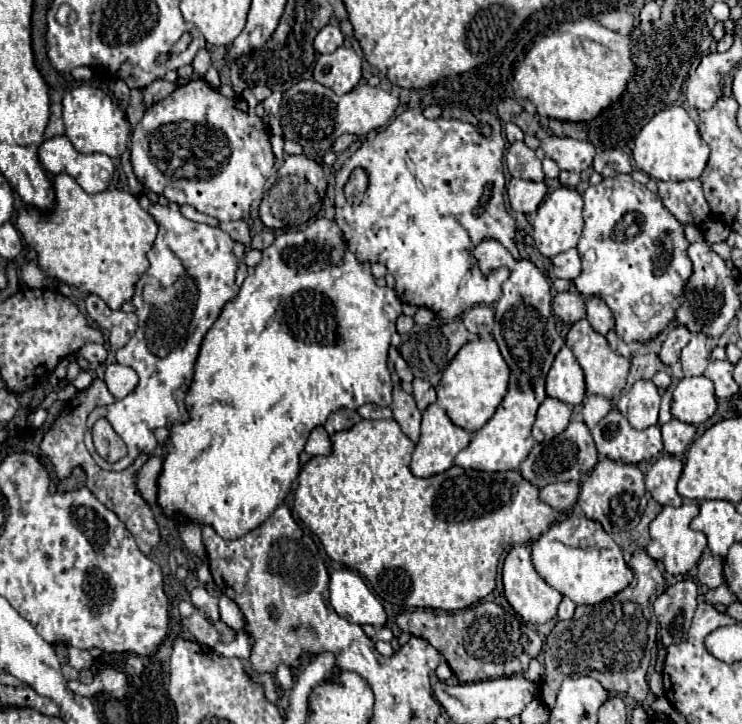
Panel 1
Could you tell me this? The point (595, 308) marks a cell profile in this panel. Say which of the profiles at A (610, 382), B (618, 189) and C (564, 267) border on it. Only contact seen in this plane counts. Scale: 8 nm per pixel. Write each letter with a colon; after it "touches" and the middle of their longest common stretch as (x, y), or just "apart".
A: touches (592, 328)
B: touches (605, 305)
C: apart

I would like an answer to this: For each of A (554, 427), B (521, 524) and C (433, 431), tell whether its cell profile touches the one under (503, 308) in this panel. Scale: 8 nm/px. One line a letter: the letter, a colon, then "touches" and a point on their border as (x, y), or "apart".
A: touches (535, 420)
B: touches (484, 471)
C: touches (463, 448)

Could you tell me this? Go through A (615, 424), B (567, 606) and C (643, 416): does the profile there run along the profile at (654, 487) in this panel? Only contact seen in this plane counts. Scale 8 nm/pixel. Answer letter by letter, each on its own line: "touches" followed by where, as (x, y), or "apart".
A: touches (656, 458)
B: apart
C: apart

